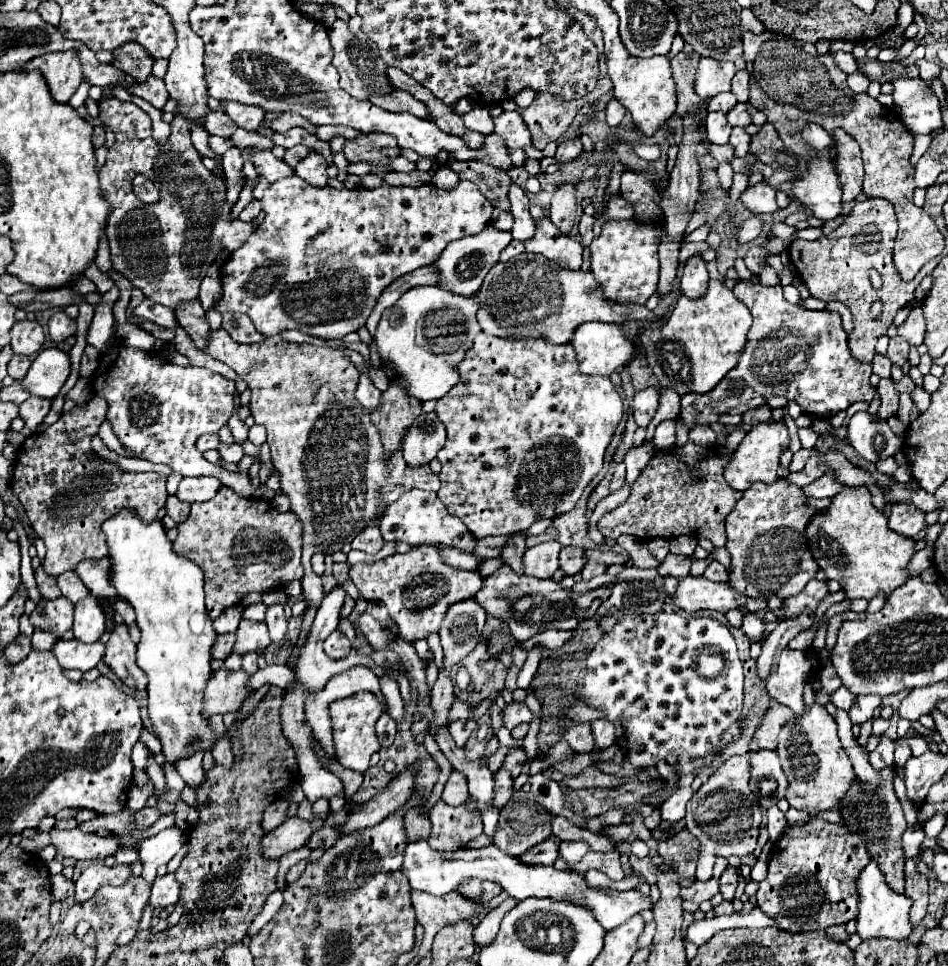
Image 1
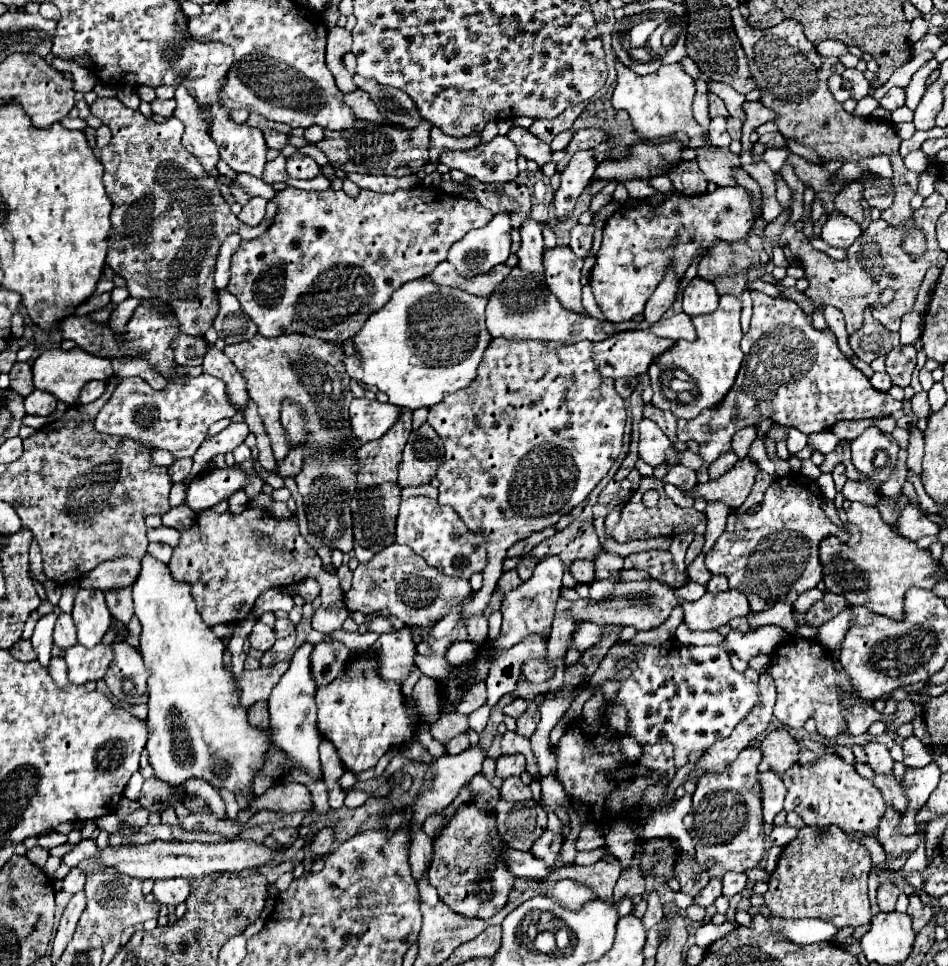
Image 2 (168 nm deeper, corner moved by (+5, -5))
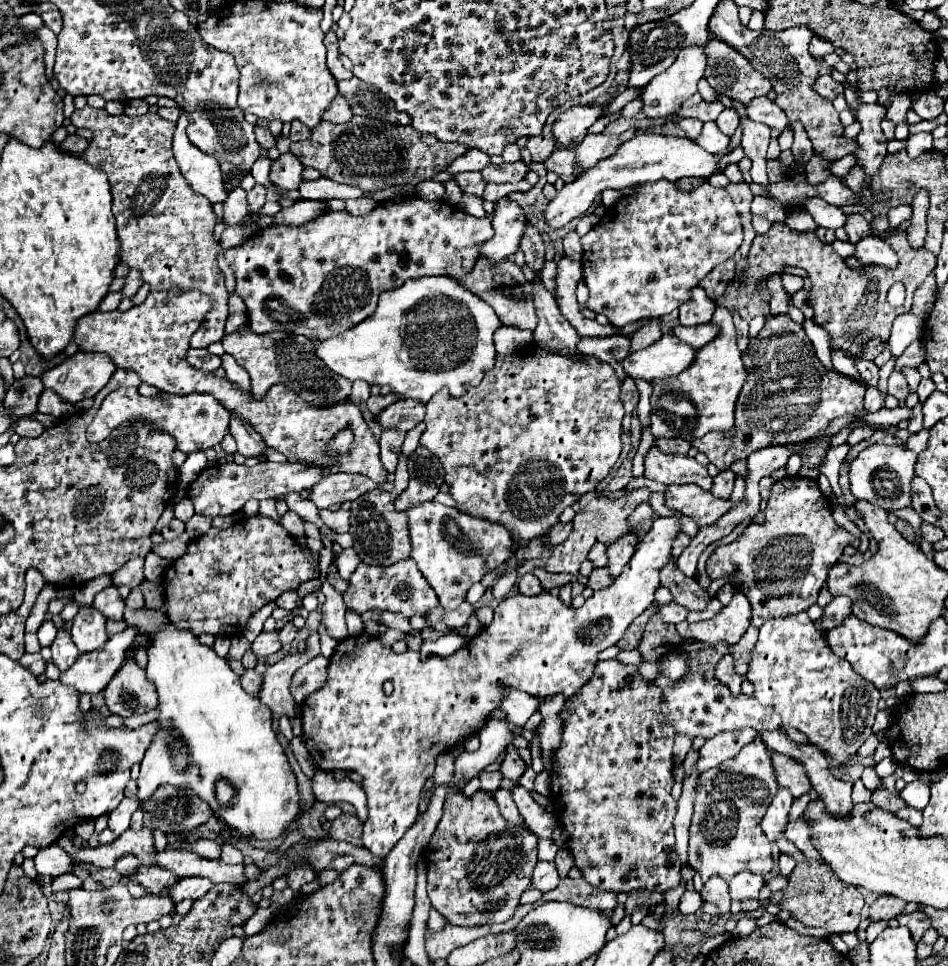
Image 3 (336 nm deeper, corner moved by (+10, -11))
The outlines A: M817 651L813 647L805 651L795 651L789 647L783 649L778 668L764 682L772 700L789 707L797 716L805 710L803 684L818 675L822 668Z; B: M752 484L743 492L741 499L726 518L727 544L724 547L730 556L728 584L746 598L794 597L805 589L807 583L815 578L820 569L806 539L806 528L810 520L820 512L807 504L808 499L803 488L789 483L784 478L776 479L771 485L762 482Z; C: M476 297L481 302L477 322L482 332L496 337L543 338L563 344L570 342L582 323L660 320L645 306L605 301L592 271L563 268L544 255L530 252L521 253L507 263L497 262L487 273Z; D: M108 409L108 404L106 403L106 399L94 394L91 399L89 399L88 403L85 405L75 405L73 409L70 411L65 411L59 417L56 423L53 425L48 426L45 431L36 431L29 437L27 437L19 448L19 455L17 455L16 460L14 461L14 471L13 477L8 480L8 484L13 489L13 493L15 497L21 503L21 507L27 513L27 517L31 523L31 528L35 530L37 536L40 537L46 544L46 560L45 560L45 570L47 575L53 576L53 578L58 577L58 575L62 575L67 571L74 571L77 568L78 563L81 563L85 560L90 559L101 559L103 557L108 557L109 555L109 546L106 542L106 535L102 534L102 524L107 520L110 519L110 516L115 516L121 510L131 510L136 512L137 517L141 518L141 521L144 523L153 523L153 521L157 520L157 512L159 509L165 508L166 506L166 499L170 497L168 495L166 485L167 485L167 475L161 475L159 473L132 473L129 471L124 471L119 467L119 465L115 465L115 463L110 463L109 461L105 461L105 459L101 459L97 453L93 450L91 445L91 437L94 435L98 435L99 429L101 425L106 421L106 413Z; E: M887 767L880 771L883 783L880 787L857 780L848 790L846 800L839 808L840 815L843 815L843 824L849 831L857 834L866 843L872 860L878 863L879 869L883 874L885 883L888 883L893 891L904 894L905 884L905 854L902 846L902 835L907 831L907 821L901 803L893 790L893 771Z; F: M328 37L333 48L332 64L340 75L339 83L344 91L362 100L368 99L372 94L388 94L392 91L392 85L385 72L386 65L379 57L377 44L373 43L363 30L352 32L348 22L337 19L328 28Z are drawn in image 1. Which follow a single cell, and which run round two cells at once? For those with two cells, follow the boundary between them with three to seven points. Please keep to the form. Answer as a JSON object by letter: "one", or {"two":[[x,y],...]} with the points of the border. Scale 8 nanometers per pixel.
{"A":"one","B":"one","C":"one","D":"one","E":"one","F":"one"}

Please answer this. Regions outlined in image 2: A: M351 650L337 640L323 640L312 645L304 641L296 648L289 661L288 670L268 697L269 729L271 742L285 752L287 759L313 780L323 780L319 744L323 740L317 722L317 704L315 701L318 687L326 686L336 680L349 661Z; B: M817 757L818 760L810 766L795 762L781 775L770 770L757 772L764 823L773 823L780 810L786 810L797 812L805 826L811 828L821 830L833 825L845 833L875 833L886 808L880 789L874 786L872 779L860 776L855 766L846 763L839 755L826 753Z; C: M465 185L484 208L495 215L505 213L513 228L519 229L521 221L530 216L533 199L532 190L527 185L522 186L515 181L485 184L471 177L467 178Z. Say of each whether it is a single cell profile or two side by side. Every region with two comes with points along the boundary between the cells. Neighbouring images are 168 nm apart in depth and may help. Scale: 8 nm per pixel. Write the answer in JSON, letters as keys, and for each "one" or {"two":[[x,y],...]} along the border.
{"A":{"two":[[314,645],[309,660],[311,672],[318,686]]},"B":{"two":[[781,775],[780,779],[786,791],[782,805],[783,809]]},"C":"one"}

